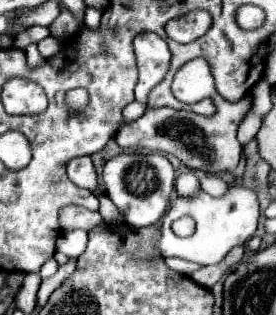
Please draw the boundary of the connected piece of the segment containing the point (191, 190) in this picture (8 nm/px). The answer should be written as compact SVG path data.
M186 171L186 173L178 175L176 191L178 191L178 195L194 195L194 193L198 193L200 191L198 177L192 171Z

